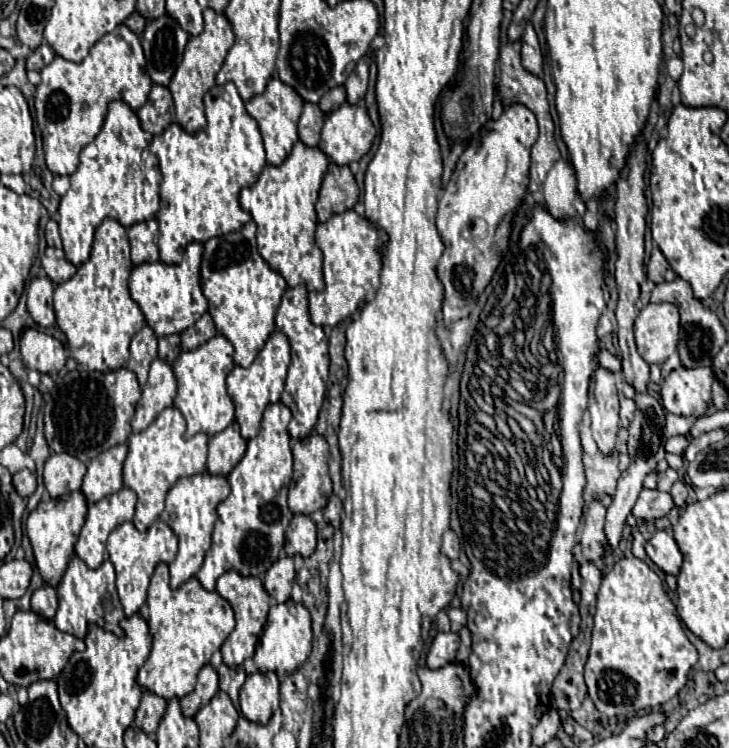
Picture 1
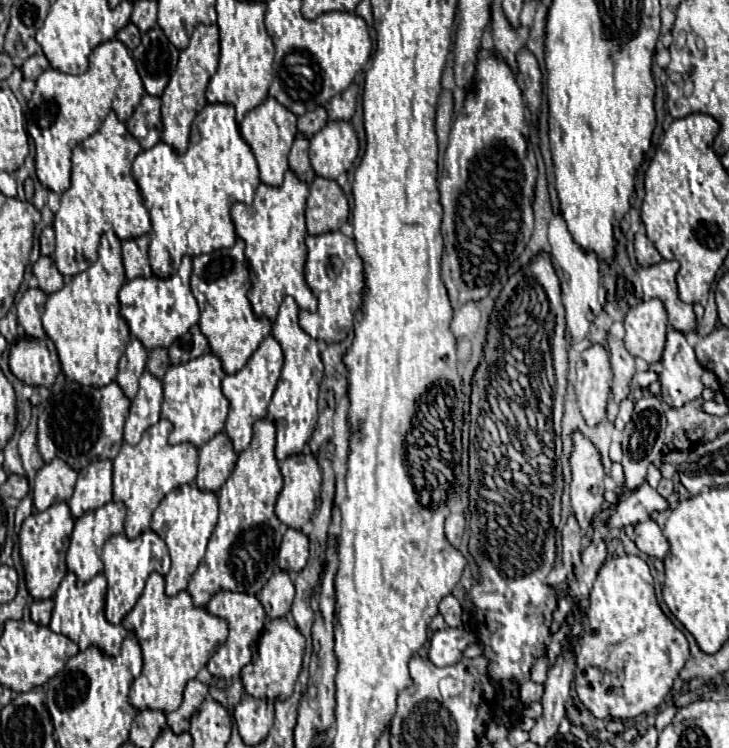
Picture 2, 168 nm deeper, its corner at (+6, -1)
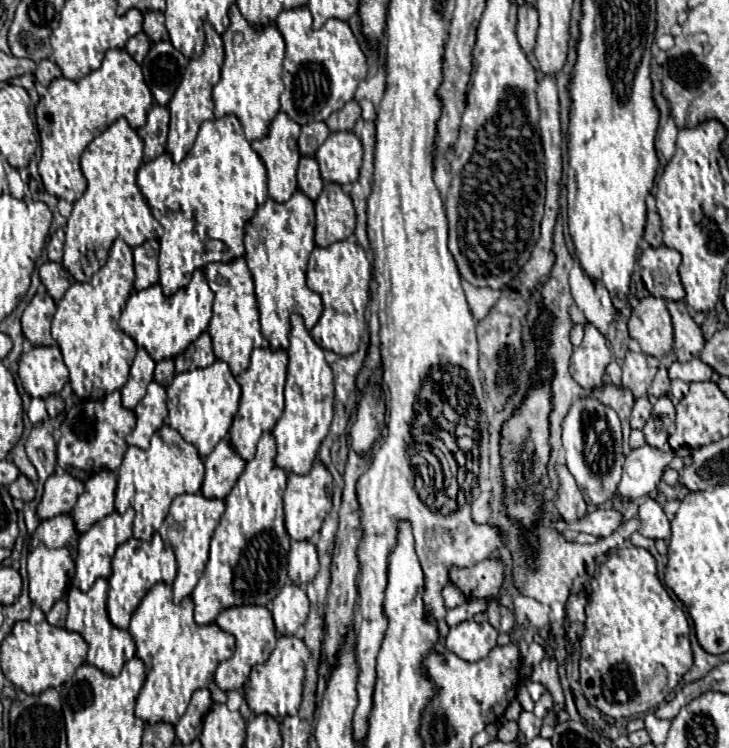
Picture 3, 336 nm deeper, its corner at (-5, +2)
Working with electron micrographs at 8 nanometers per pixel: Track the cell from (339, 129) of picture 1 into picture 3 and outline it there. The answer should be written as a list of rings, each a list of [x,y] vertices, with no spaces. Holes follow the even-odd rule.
[[[332,132],[318,148],[316,160],[324,180],[352,184],[362,164],[362,142],[354,132]]]

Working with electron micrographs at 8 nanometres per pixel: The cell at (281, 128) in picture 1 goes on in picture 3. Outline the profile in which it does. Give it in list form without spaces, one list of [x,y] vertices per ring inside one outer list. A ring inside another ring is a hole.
[[[278,112],[274,116],[274,120],[270,122],[268,134],[260,140],[252,142],[252,148],[258,152],[258,156],[262,158],[266,170],[268,170],[268,196],[276,202],[286,202],[296,186],[296,168],[298,168],[298,160],[300,160],[300,152],[298,152],[298,134],[300,134],[300,126],[294,120],[288,120],[286,112]]]

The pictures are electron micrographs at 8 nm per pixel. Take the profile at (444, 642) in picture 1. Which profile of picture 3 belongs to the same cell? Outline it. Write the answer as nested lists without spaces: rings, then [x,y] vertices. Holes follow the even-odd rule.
[[[474,620],[460,622],[450,628],[446,636],[446,648],[468,662],[482,660],[496,646],[498,632],[490,622],[478,624]]]

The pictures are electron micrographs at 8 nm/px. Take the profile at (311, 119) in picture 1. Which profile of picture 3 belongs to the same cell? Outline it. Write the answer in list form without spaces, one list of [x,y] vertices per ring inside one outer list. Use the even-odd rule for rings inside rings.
[[[302,156],[300,166],[298,166],[298,188],[310,198],[316,200],[318,194],[322,192],[324,180],[320,176],[320,166],[314,156]]]

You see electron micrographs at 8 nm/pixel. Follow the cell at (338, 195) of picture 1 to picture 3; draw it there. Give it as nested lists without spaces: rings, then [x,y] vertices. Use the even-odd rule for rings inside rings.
[[[326,182],[316,204],[316,244],[328,246],[338,240],[346,240],[356,226],[356,214],[352,198],[340,184]]]

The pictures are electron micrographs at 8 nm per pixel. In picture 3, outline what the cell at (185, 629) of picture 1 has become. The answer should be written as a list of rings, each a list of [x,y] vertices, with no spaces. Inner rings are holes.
[[[158,582],[142,598],[132,614],[128,632],[136,642],[136,654],[148,666],[146,682],[136,698],[136,716],[144,722],[170,722],[176,724],[188,708],[194,690],[204,688],[208,676],[214,674],[222,660],[234,654],[234,636],[224,632],[216,622],[196,626],[194,602],[184,598],[180,604],[172,602],[172,586]]]

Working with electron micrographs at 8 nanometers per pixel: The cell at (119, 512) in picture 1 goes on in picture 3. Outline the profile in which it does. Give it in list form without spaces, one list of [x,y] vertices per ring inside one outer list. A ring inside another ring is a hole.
[[[128,508],[128,512],[120,514],[120,512],[112,512],[106,518],[102,518],[100,522],[96,522],[90,530],[86,530],[84,534],[80,534],[78,540],[78,556],[76,556],[76,576],[74,576],[74,586],[78,586],[82,592],[86,592],[96,578],[110,578],[110,562],[112,556],[116,552],[116,548],[126,542],[128,538],[132,538],[132,508]]]

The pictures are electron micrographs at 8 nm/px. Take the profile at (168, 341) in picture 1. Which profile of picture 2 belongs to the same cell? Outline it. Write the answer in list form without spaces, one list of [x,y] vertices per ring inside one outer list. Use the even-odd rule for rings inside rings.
[[[153,349],[149,351],[149,361],[147,361],[147,369],[151,375],[155,375],[157,379],[163,379],[165,371],[169,367],[169,355],[167,355],[167,349]]]

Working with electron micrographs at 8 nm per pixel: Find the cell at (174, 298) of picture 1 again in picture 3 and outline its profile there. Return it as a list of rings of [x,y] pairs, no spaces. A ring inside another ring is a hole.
[[[196,270],[192,274],[192,280],[186,288],[180,288],[172,296],[166,296],[158,284],[132,292],[126,300],[122,318],[120,318],[120,328],[134,338],[134,342],[158,362],[164,358],[174,358],[180,352],[186,350],[190,342],[194,342],[206,328],[212,318],[212,300],[214,292],[210,290],[204,272]]]

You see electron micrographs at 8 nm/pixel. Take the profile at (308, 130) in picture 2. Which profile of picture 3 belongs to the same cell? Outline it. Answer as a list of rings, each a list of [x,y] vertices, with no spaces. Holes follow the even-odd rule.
[[[312,122],[302,126],[302,134],[298,138],[298,146],[300,146],[300,154],[306,156],[314,156],[314,152],[320,148],[320,144],[326,140],[326,136],[330,134],[326,122]]]

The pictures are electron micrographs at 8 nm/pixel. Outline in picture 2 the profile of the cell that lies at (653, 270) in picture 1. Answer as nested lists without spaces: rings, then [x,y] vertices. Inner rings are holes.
[[[645,233],[635,235],[635,257],[639,265],[655,265],[661,261],[659,251],[653,247],[653,243],[647,239]]]

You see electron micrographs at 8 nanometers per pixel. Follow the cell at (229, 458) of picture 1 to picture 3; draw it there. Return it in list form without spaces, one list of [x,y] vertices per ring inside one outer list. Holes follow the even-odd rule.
[[[230,438],[220,440],[214,450],[204,458],[206,478],[202,484],[202,494],[206,498],[220,498],[228,496],[232,486],[236,484],[240,472],[244,470],[244,460],[232,446]]]

